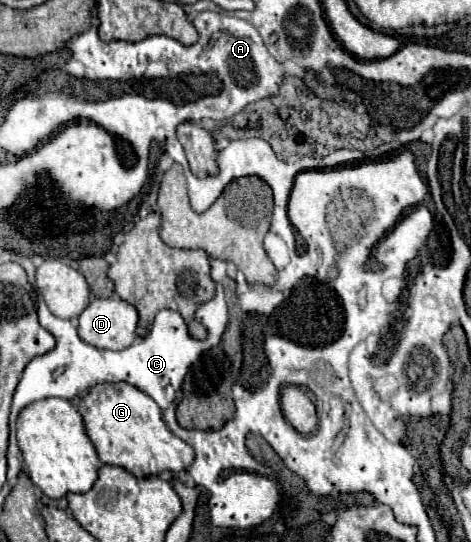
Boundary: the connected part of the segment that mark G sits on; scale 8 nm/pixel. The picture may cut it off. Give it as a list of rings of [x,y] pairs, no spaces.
[[[97,385],[83,397],[79,411],[101,463],[123,467],[137,479],[161,475],[163,471],[177,475],[189,469],[195,459],[195,451],[167,429],[155,401],[145,393],[139,393],[133,385]]]

